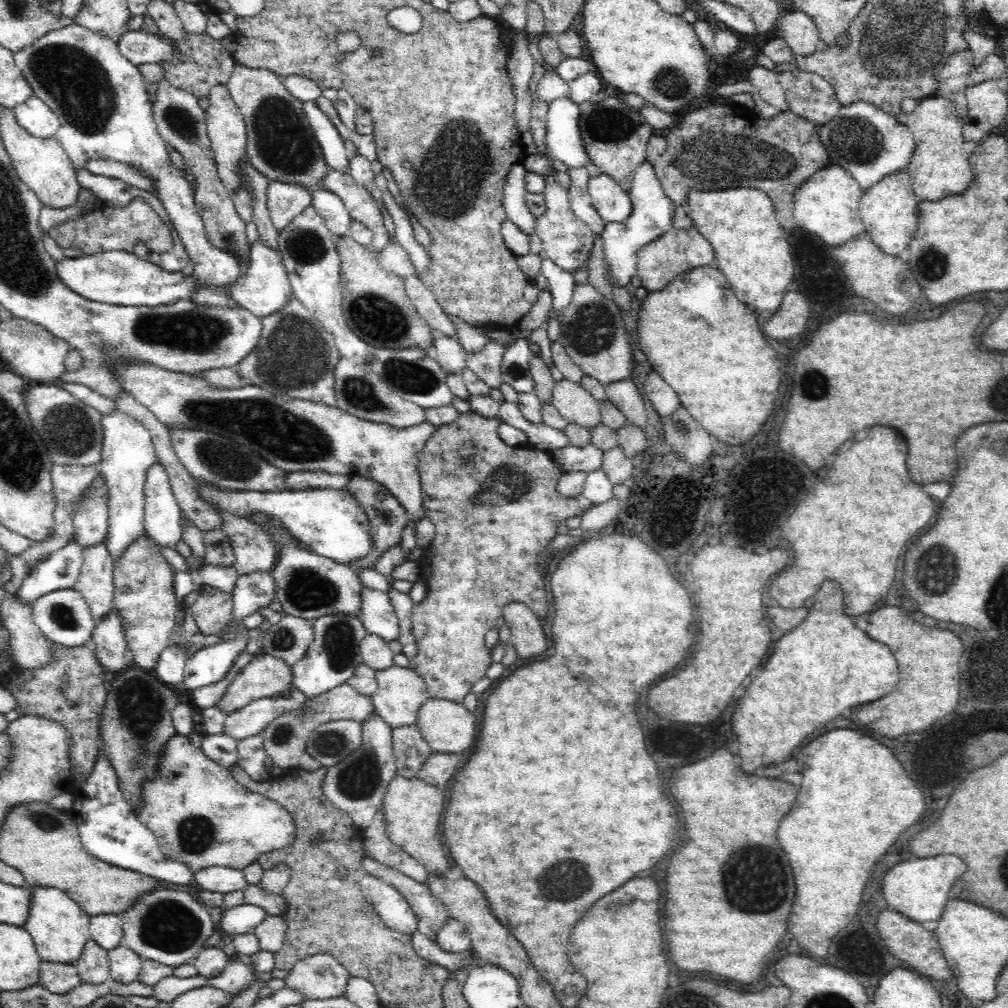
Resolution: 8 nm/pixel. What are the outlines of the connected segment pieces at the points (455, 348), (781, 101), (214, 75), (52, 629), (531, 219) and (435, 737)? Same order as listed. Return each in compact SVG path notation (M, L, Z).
M440 334L438 338L434 337L431 351L446 373L461 374L462 368L467 366L465 361L467 352L456 337L445 334Z
M756 66L749 71L747 82L755 88L758 96L764 102L780 108L781 112L788 110L788 105L786 105L786 99L784 99L784 93L782 93L782 87L777 80L776 73Z
M189 34L186 40L176 42L180 56L173 61L160 63L164 69L165 80L172 87L194 95L196 99L206 98L209 91L218 84L225 85L232 75L233 54L230 54L221 42L216 42L207 34Z
M62 588L44 594L31 605L34 623L51 642L63 647L78 647L86 645L91 640L92 632L97 626L91 608L82 595L73 588Z
M522 162L510 166L503 188L503 207L507 223L516 225L529 238L535 232L535 216L530 213L526 201L525 172Z
M428 698L421 708L415 720L416 726L422 738L430 745L433 753L464 752L472 746L474 734L476 734L476 720L474 713L462 705L446 699Z

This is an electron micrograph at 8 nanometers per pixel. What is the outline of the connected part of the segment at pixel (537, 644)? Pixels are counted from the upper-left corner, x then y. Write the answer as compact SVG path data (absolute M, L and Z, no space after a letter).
M520 601L507 603L503 608L505 624L511 630L510 642L520 658L530 658L546 650L546 637L541 620Z

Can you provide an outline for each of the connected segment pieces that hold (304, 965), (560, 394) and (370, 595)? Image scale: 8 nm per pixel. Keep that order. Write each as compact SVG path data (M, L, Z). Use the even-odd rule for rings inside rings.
M318 953L299 960L284 980L306 999L327 1000L343 996L350 978L333 956Z
M567 378L556 380L550 401L567 422L575 422L588 429L601 422L599 401L579 382Z
M362 585L358 615L369 634L386 642L399 638L399 621L386 592Z

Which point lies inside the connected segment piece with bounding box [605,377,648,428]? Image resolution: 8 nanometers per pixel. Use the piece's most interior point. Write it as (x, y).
(624, 394)

